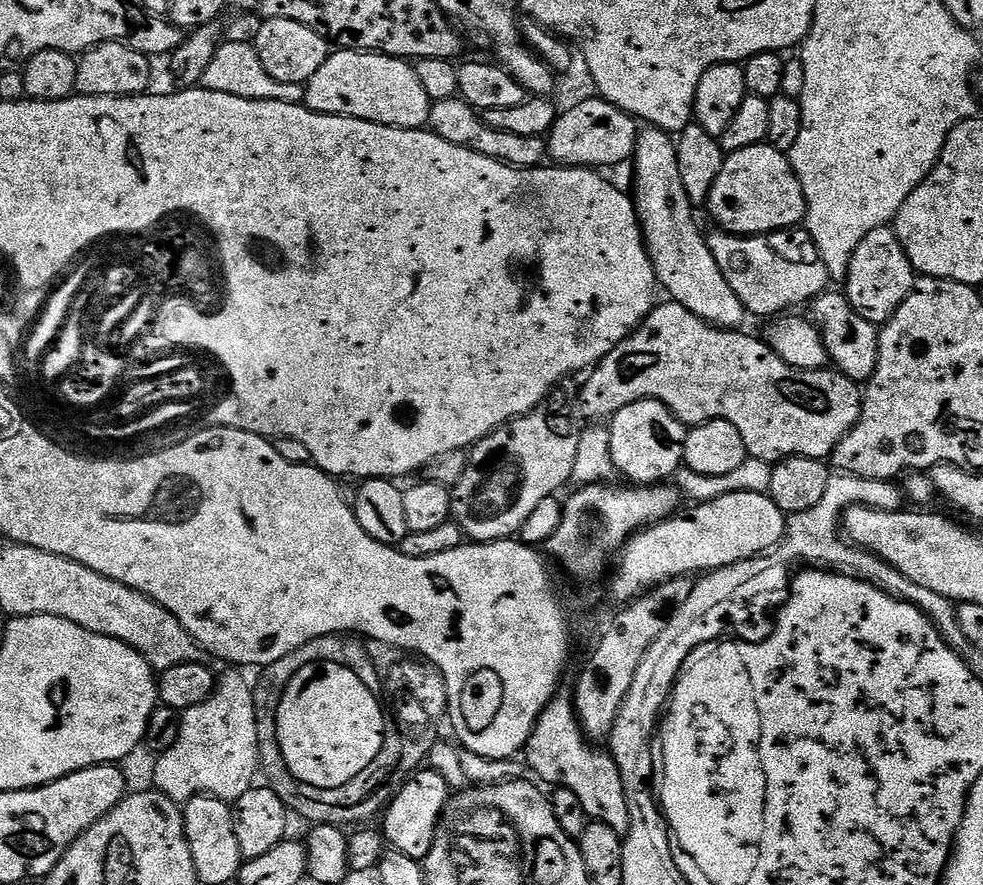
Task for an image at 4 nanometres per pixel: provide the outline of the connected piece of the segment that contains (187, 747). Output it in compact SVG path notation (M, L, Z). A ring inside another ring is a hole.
M227 669L217 679L217 688L206 702L197 704L181 713L178 740L168 751L159 753L154 766L153 787L179 805L195 796L209 795L227 804L234 804L242 794L254 786L262 742L257 738L252 686L237 669Z

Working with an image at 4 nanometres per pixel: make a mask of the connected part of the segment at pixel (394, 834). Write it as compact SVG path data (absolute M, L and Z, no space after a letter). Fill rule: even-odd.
M417 770L403 783L404 785L397 790L392 805L384 812L382 835L395 851L406 854L406 858L423 862L430 854L430 846L434 846L436 828L440 825L440 817L448 806L450 781L437 772Z

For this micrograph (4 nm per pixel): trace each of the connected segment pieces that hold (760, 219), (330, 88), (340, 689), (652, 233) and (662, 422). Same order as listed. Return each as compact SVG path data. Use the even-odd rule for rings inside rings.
M767 142L738 150L725 159L706 206L719 229L737 236L757 236L795 228L808 211L792 163L785 153L774 150ZM743 208L746 215L752 216L752 224L736 224L736 212Z
M341 48L329 54L326 62L318 66L318 74L308 80L304 90L304 104L312 112L358 118L391 128L420 130L427 125L433 101L429 100L415 67L409 61L398 56L384 56L381 52L355 52Z
M322 662L321 664L312 664L306 666L302 670L298 670L294 675L290 686L286 686L286 694L282 694L277 714L274 717L274 723L278 726L278 746L282 746L282 758L286 758L286 766L290 766L290 774L294 774L294 778L299 784L306 786L314 786L315 788L334 788L345 786L346 782L358 777L358 774L370 765L374 758L378 757L378 750L382 750L384 738L384 726L386 723L386 712L382 707L381 701L367 688L365 682L355 674L354 670L348 669L344 665L336 665L334 662Z
M651 126L641 127L640 137L636 143L636 192L634 191L634 203L636 205L636 216L640 220L640 231L644 233L644 246L648 249L648 258L654 280L668 291L667 299L674 304L686 306L690 314L702 318L715 328L726 328L729 330L740 330L745 327L744 318L746 311L743 302L734 294L722 271L718 268L707 238L703 231L696 225L694 205L682 186L682 174L678 174L678 150L673 133L664 132L660 128Z
M639 400L622 406L622 410L611 417L606 432L606 452L612 457L615 471L628 479L625 481L636 486L651 486L675 477L680 471L687 437L686 425L661 400Z

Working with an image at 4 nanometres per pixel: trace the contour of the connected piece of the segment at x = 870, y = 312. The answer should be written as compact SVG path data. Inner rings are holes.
M891 227L875 228L858 242L858 250L854 250L852 260L848 263L848 275L846 277L846 295L850 306L866 322L882 326L906 302L906 298L916 287L918 273L912 267L910 258L906 250L900 245L900 240L896 237L895 231Z

